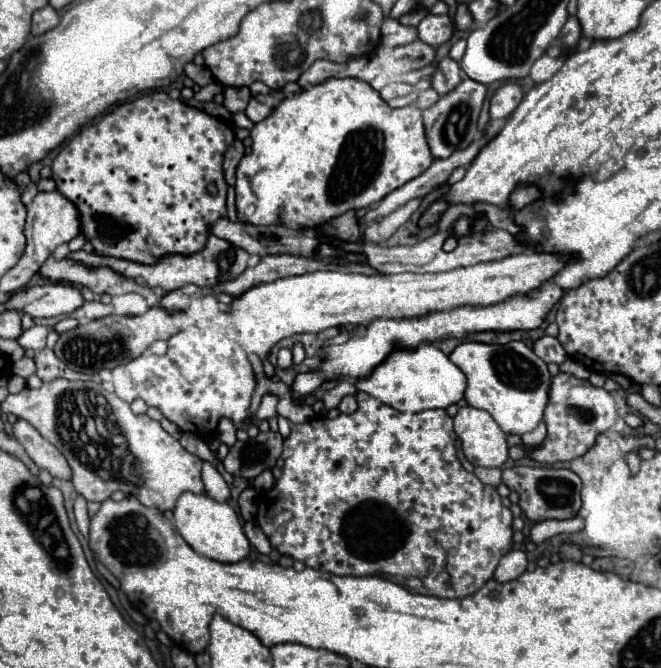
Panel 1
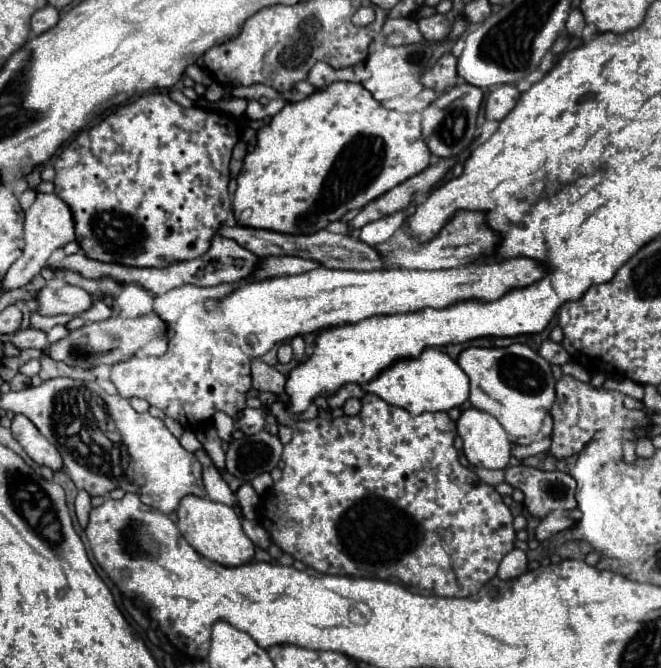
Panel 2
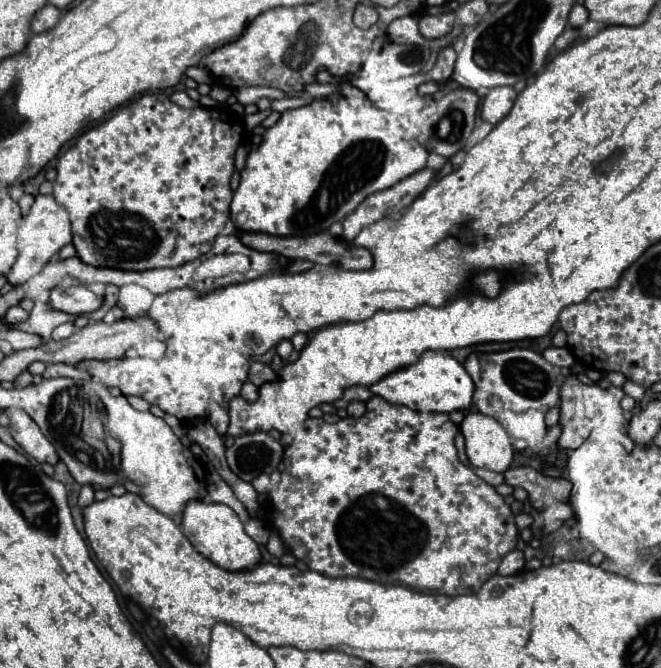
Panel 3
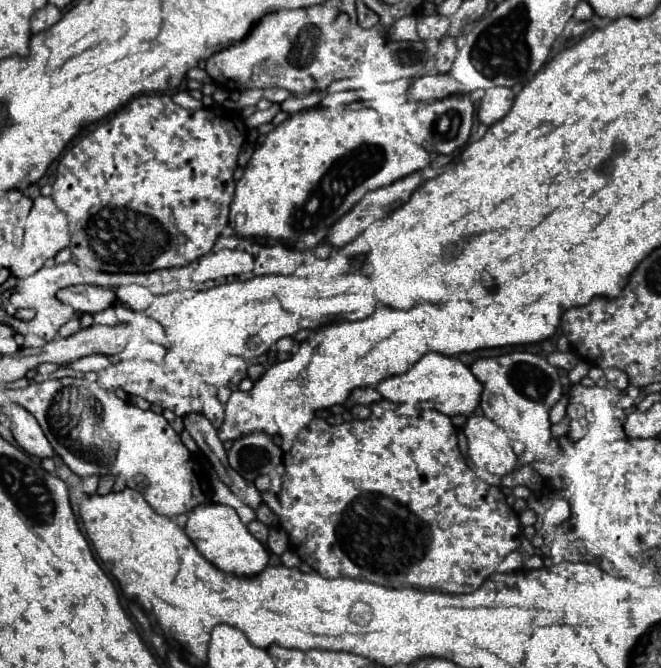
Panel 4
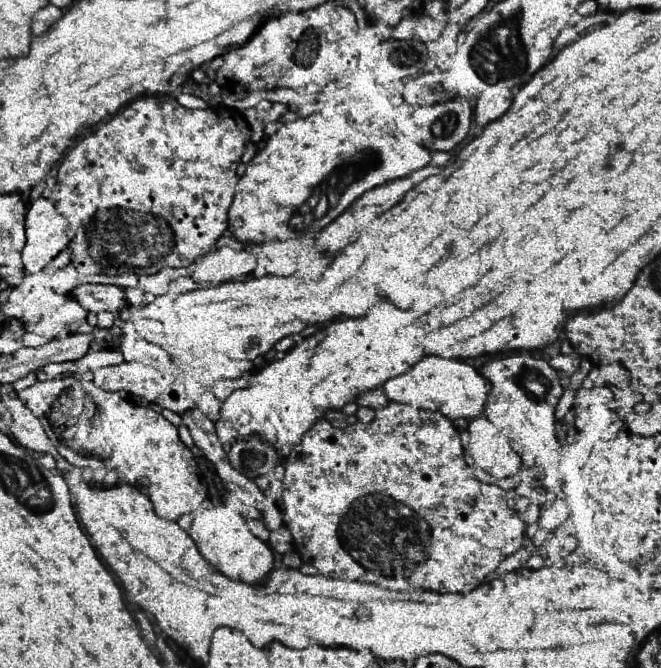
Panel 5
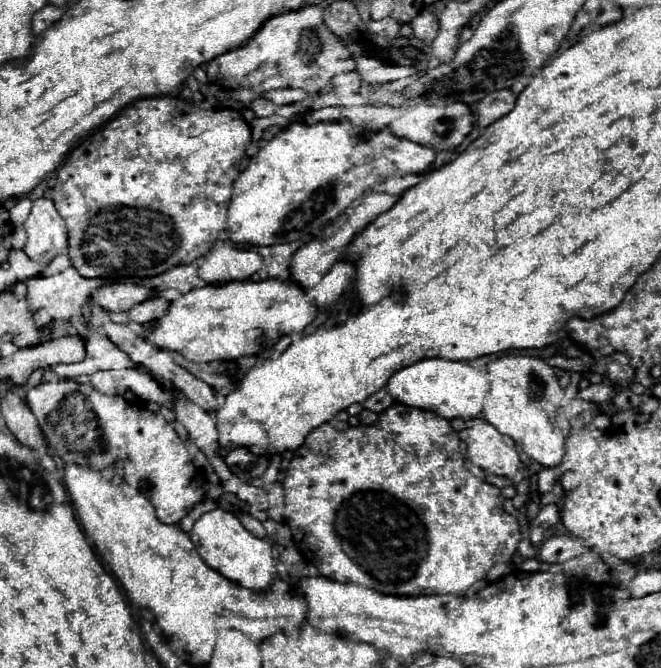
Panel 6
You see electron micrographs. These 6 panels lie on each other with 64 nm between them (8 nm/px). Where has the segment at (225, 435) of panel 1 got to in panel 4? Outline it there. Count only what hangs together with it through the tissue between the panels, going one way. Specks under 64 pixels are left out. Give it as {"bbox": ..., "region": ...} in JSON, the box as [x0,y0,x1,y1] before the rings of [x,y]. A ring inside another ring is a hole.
{"bbox":[202,396,224,428],"region":[[[212,396],[210,400],[204,402],[202,414],[204,414],[216,428],[220,428],[220,422],[224,422],[224,404],[222,404],[218,398]]]}

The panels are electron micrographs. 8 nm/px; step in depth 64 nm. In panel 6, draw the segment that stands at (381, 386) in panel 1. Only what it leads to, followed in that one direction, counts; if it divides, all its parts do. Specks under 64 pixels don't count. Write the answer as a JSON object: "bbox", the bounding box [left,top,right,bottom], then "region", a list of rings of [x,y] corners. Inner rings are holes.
{"bbox":[388,358,490,420],"region":[[[424,358],[410,366],[400,368],[388,382],[390,396],[406,406],[432,410],[446,420],[472,418],[482,414],[482,406],[490,392],[490,378],[486,370],[480,370],[470,362],[450,362],[442,358]]]}

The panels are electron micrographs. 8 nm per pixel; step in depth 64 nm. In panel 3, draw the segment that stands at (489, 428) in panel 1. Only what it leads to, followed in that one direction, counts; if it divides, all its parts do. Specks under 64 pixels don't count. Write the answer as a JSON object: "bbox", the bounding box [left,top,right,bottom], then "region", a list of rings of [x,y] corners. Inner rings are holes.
{"bbox":[460,412,514,474],"region":[[[470,412],[466,414],[460,432],[466,438],[466,454],[472,466],[500,474],[510,468],[514,460],[512,440],[494,418],[480,412]]]}

